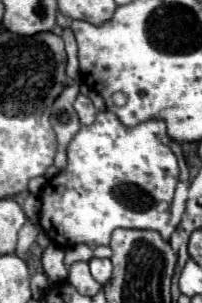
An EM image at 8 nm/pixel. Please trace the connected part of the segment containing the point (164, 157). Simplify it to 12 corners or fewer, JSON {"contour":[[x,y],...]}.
{"contour":[[101,111],[41,189],[57,247],[169,241],[181,147]]}

